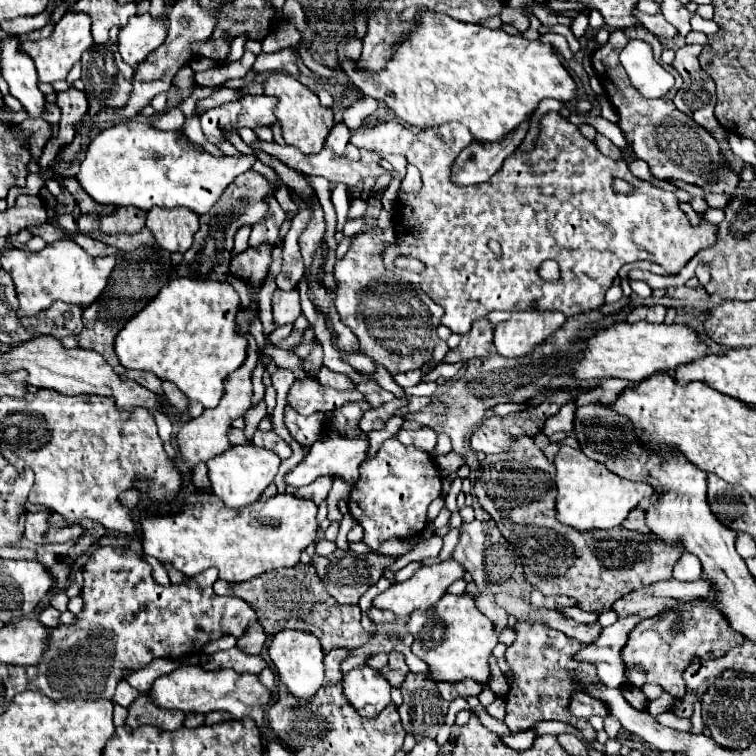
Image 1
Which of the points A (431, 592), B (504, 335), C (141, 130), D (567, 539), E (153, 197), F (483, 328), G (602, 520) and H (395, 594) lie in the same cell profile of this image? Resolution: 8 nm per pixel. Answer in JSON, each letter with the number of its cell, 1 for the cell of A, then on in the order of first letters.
{"A":1,"B":2,"C":3,"D":4,"E":3,"F":5,"G":6,"H":1}

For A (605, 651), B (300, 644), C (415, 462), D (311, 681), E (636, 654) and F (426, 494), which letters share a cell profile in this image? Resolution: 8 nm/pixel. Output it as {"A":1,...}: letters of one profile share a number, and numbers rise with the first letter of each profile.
{"A":1,"B":2,"C":3,"D":2,"E":4,"F":3}

